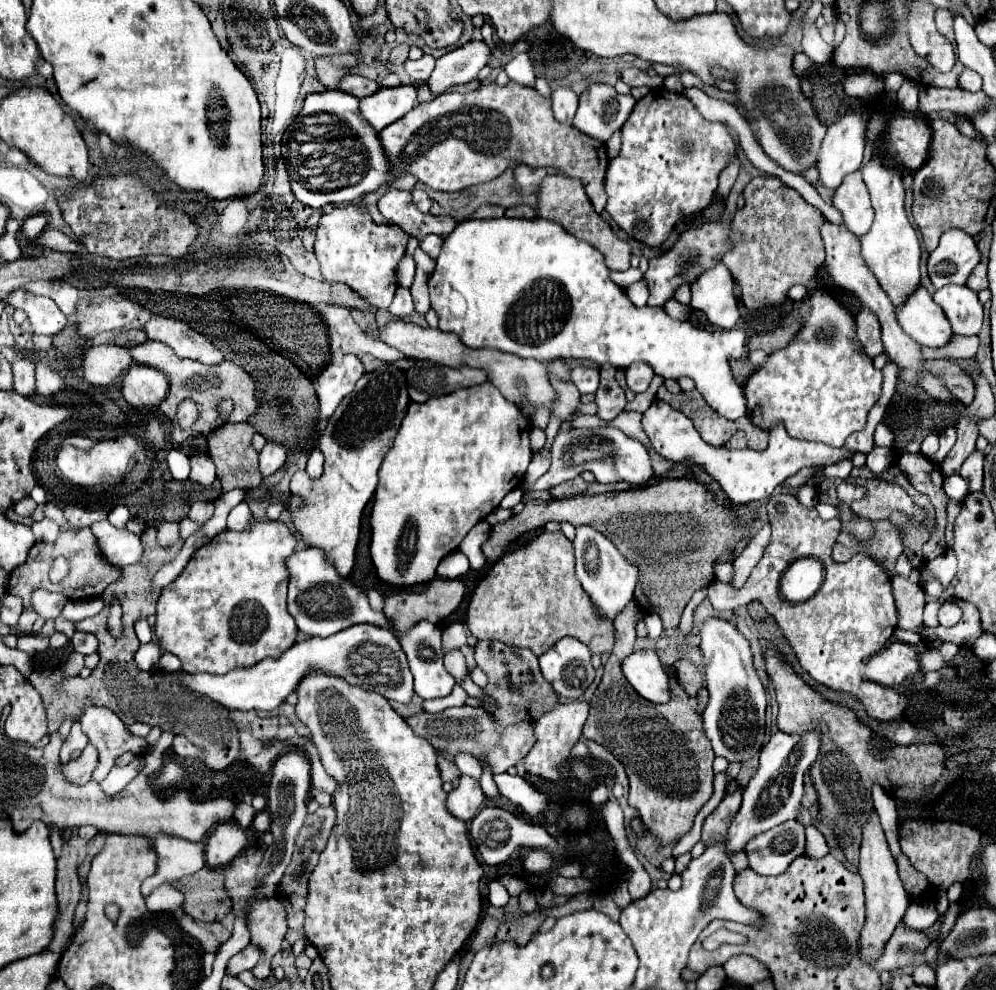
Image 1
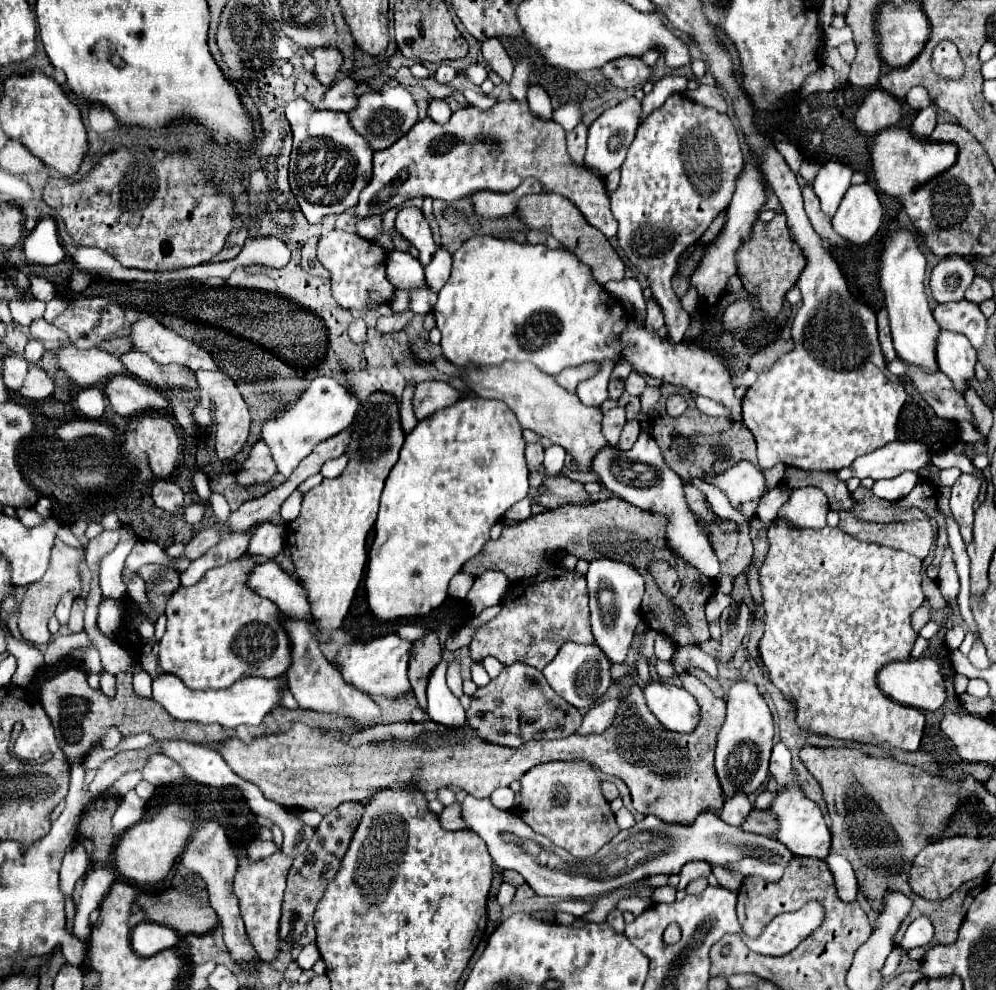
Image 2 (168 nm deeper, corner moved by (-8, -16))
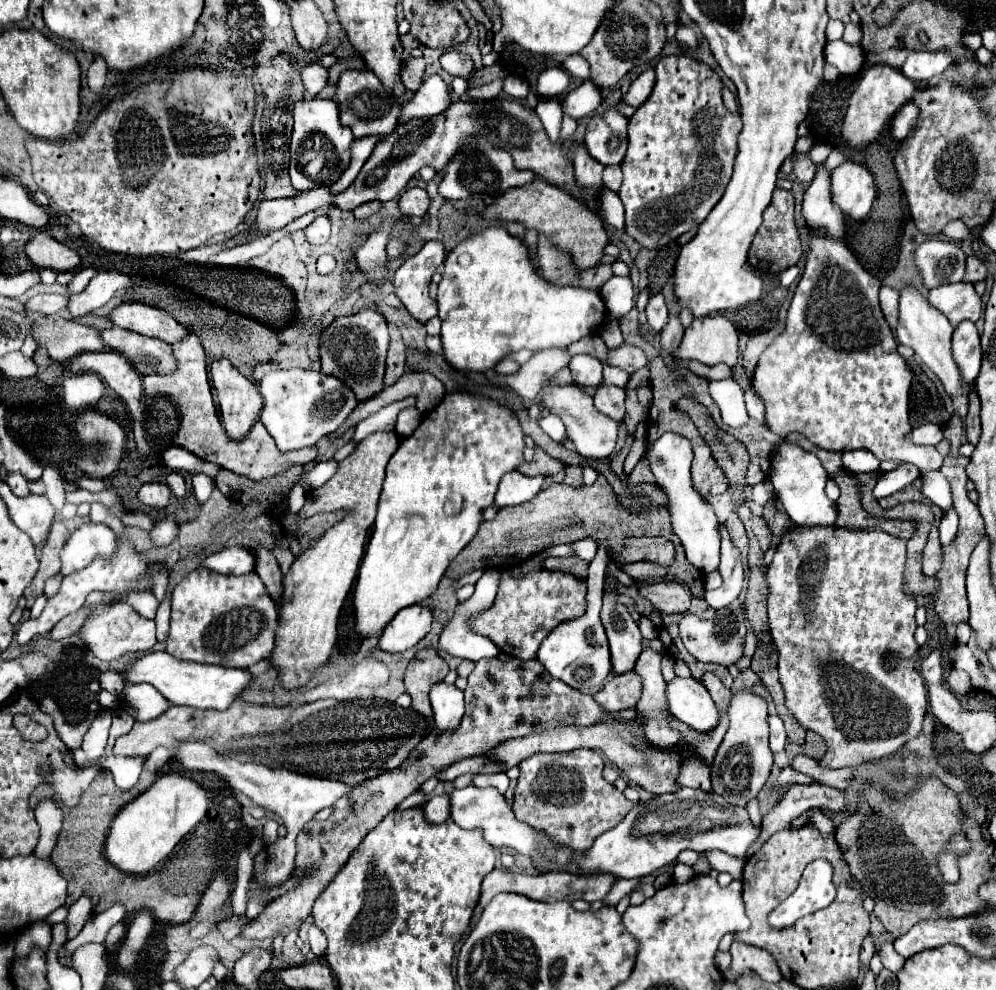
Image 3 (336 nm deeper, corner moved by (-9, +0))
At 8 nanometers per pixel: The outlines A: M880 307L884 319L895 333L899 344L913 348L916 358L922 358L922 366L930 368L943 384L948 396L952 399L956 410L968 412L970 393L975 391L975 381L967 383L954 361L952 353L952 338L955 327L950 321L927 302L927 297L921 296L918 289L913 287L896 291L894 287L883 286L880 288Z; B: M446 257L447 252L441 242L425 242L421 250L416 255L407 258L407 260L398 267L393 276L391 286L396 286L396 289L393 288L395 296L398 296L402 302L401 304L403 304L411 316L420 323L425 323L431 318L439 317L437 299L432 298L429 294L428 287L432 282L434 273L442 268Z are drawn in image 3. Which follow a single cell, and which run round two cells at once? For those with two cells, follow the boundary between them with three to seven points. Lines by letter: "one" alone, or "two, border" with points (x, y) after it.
A: two, border (899, 291), (898, 319), (894, 331)
B: one

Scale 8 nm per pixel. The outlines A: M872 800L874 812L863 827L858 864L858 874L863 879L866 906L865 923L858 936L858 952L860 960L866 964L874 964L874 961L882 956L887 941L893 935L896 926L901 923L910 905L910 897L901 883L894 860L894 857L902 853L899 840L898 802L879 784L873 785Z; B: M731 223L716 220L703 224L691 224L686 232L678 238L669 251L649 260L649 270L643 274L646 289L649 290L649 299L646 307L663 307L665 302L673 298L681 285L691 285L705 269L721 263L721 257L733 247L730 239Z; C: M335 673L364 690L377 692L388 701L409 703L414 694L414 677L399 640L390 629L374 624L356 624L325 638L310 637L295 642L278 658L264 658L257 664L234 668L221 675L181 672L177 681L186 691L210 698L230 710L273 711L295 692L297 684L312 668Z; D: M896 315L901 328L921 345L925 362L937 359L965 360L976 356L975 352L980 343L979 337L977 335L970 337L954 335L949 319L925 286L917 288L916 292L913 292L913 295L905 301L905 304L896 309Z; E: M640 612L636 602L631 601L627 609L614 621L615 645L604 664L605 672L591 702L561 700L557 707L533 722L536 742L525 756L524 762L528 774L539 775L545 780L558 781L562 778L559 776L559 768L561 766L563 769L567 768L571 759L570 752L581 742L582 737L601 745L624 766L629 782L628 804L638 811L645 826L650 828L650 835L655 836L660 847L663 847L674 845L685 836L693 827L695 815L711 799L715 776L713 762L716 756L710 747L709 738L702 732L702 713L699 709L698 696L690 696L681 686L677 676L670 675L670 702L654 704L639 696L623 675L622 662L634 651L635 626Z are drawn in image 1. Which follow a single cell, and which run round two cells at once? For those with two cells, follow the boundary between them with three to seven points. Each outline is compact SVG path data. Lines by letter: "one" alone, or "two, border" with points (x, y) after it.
A: two, border (874, 812), (878, 815), (888, 848), (894, 856)
B: one
C: one
D: two, border (954, 335), (943, 346), (922, 347)
E: two, border (590, 703), (587, 717), (581, 729), (582, 736)

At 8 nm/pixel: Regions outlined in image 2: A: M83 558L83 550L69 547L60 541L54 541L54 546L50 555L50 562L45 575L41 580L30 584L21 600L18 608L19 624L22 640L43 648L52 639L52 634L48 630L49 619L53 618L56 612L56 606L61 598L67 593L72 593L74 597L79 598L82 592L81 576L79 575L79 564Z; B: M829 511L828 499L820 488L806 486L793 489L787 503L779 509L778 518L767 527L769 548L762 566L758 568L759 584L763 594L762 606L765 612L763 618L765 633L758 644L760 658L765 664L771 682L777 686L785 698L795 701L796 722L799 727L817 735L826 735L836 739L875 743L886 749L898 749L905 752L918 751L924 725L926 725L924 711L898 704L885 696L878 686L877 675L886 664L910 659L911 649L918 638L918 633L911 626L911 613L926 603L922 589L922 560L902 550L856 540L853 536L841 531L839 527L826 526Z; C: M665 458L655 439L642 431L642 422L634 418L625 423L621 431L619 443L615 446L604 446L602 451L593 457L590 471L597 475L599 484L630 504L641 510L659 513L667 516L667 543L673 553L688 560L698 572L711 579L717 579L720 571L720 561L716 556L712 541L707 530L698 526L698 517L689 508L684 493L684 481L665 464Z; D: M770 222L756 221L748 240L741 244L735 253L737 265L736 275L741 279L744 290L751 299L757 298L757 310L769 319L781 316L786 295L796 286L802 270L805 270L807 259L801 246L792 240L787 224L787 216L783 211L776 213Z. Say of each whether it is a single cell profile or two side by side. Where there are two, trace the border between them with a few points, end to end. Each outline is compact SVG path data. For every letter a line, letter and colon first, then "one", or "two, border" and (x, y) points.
A: one
B: two, border (778, 517), (783, 517), (797, 527), (802, 528), (819, 529), (825, 526)
C: two, border (641, 430), (634, 443), (628, 449), (621, 449), (616, 444)
D: one

